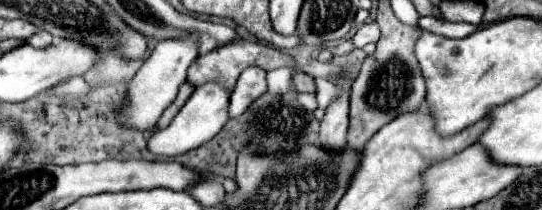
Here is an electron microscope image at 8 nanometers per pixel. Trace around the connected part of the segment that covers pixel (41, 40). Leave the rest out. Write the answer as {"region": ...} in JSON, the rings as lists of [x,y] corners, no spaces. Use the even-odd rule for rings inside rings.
{"region":[[[39,29],[35,35],[29,37],[29,41],[31,41],[31,45],[35,45],[35,47],[45,47],[45,45],[51,45],[53,37],[51,37],[51,33],[47,33],[45,29]]]}

